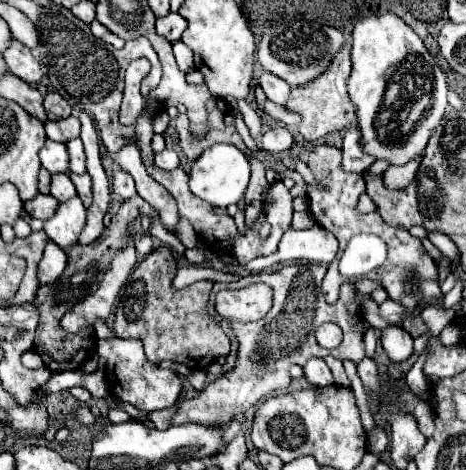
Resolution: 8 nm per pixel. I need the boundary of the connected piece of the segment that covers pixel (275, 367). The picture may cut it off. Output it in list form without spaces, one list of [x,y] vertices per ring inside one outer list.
[[[287,265],[281,271],[269,275],[251,275],[253,281],[263,281],[273,287],[275,299],[271,311],[253,323],[231,323],[231,331],[237,337],[237,365],[223,373],[219,379],[209,383],[197,397],[179,403],[179,413],[173,417],[173,425],[181,423],[197,423],[211,429],[227,427],[237,415],[243,415],[263,397],[283,391],[291,383],[289,367],[301,367],[303,359],[309,357],[325,357],[331,355],[329,349],[319,347],[315,339],[315,329],[321,323],[335,323],[343,331],[343,341],[335,349],[335,357],[345,361],[361,361],[363,357],[363,335],[357,329],[357,323],[363,321],[361,303],[355,299],[357,289],[353,283],[345,283],[341,289],[339,303],[327,305],[321,293],[321,279],[325,275],[325,265]]]

